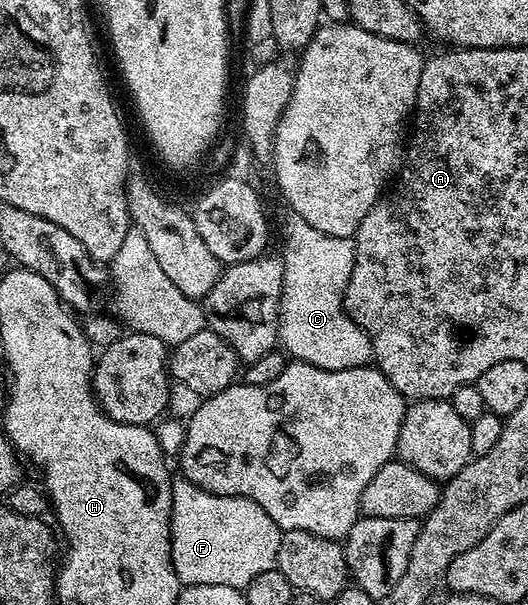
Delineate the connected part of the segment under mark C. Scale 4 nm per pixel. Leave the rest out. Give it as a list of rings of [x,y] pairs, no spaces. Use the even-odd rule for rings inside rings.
[[[287,213],[283,219],[283,252],[281,252],[283,261],[283,296],[279,302],[279,343],[282,350],[286,352],[292,360],[309,365],[317,365],[326,371],[336,371],[337,369],[353,369],[354,367],[366,367],[372,362],[371,339],[363,332],[363,329],[347,316],[346,309],[343,308],[343,294],[349,285],[349,277],[353,273],[355,264],[355,240],[354,238],[346,239],[345,237],[333,237],[325,233],[322,226],[305,221],[305,217],[294,213]]]

